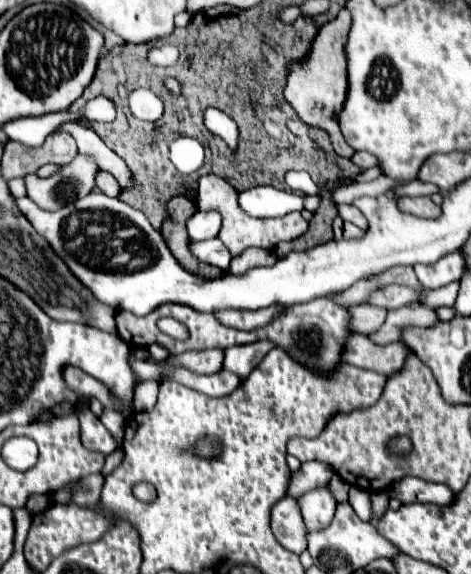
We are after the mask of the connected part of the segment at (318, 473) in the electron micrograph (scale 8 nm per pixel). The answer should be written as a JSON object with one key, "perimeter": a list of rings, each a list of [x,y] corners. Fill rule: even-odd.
{"perimeter":[[[308,461],[302,463],[302,469],[298,473],[292,473],[292,481],[288,487],[288,495],[302,497],[302,493],[308,493],[310,489],[318,489],[326,485],[334,477],[334,467],[320,463],[320,461]]]}

